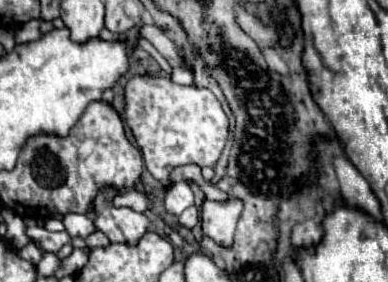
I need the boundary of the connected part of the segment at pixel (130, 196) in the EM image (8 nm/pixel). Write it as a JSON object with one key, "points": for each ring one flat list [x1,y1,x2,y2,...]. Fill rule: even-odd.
{"points":[[126,190,126,192,118,192,118,196,114,196,112,204,116,208,128,206,128,208,132,208,136,212,146,212,148,208,152,208,152,196,142,194,138,190]]}

